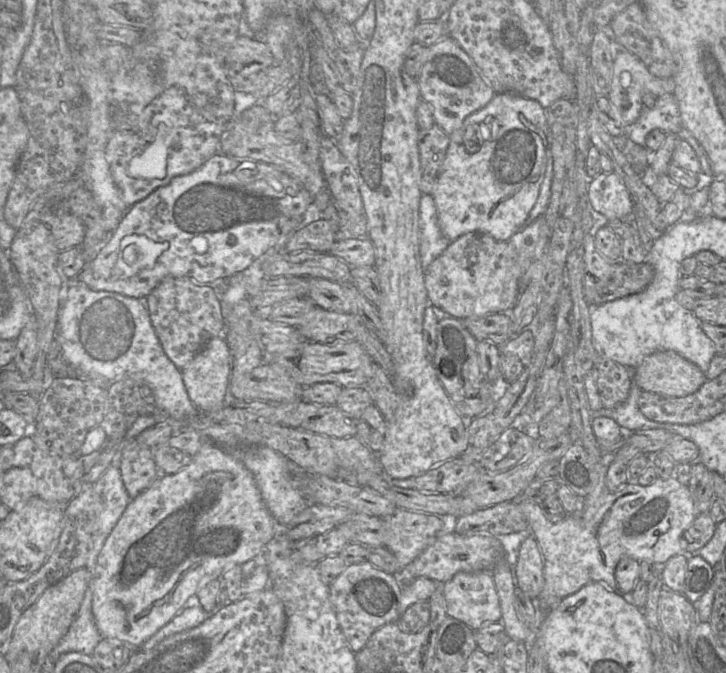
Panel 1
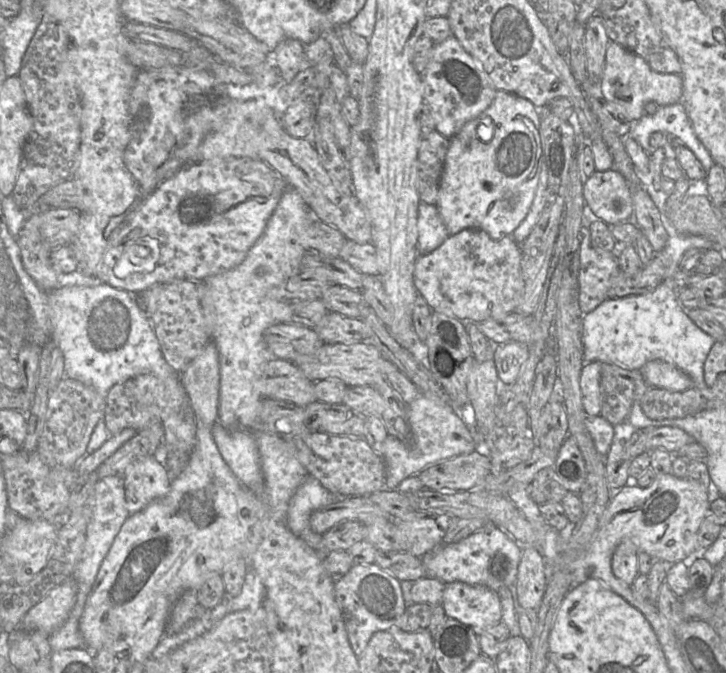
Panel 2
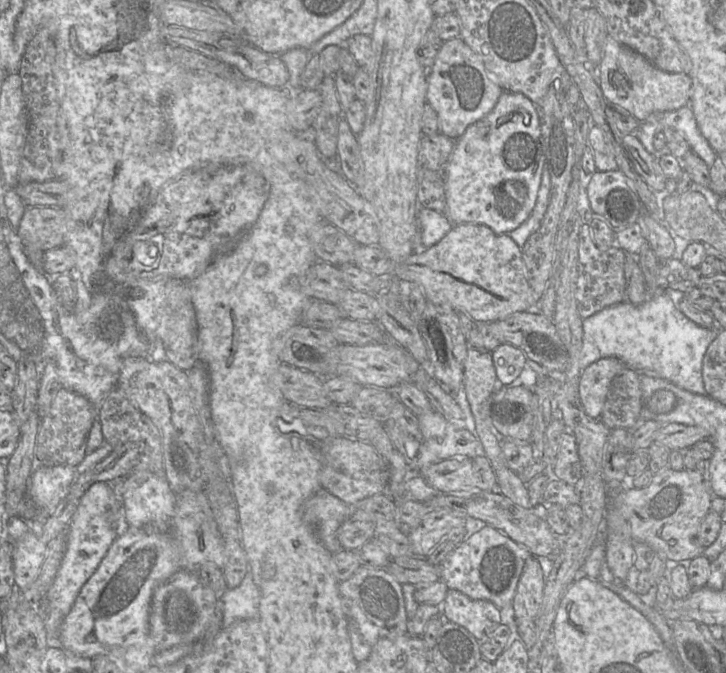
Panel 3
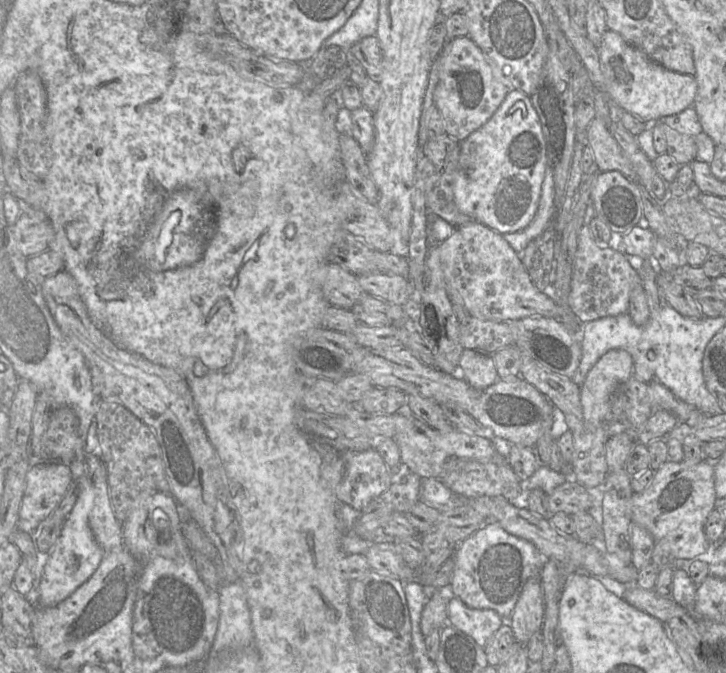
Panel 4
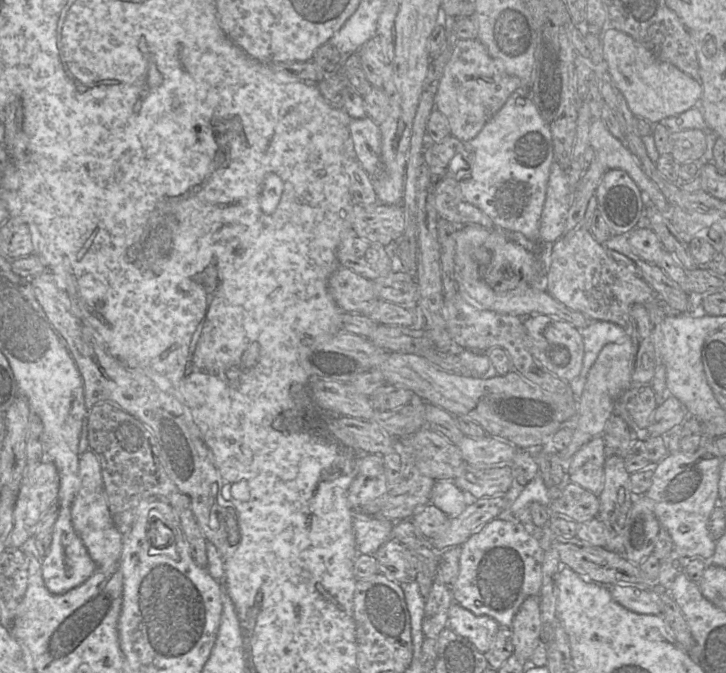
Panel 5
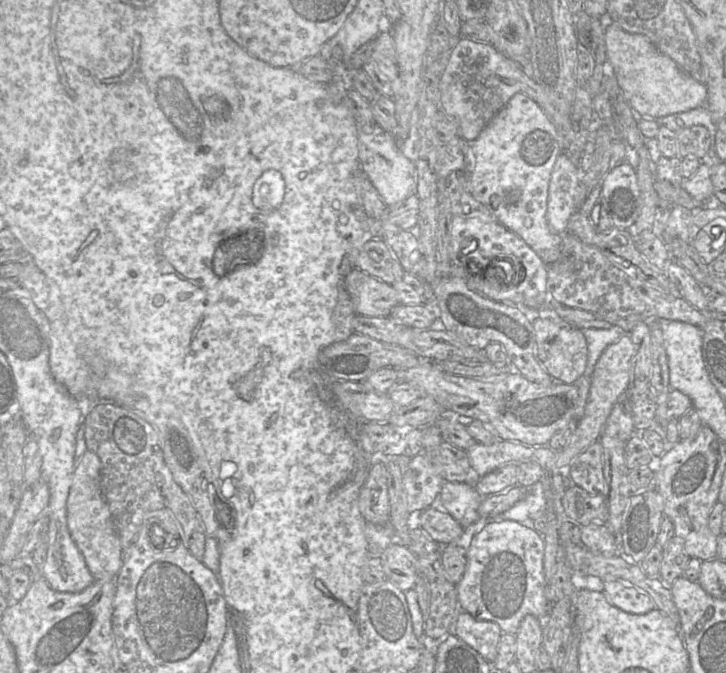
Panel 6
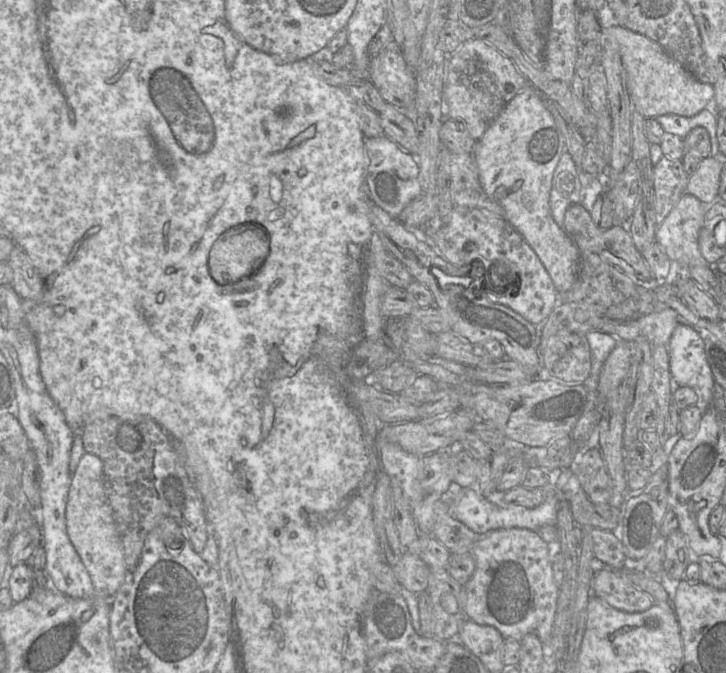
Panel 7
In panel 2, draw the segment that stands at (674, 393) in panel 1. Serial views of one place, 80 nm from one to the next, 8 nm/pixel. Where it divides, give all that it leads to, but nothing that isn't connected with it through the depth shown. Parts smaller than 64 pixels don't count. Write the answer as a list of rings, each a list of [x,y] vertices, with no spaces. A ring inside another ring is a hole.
[[[660,360],[647,362],[640,371],[650,387],[681,392],[693,386],[685,372]]]

